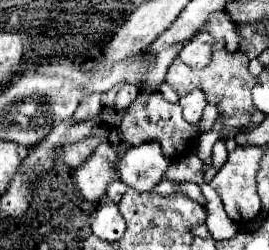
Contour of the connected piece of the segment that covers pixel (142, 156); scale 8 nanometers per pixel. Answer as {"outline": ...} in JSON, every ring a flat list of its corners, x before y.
{"outline":[[143,143,131,147,117,163,119,179,135,191,151,191,163,177,167,161,159,149,159,143]]}

